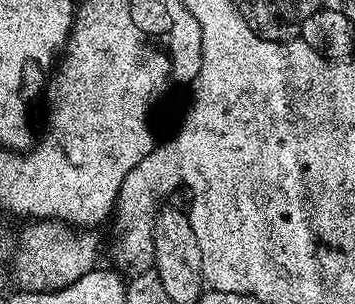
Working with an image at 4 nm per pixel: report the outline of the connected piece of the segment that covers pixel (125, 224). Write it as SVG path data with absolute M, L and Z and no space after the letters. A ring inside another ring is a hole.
M155 146L131 174L123 178L123 186L117 195L115 211L111 216L113 224L113 260L126 277L132 278L144 272L154 271L155 222L163 207L161 199L182 187L178 176L171 174L173 161L164 147Z

